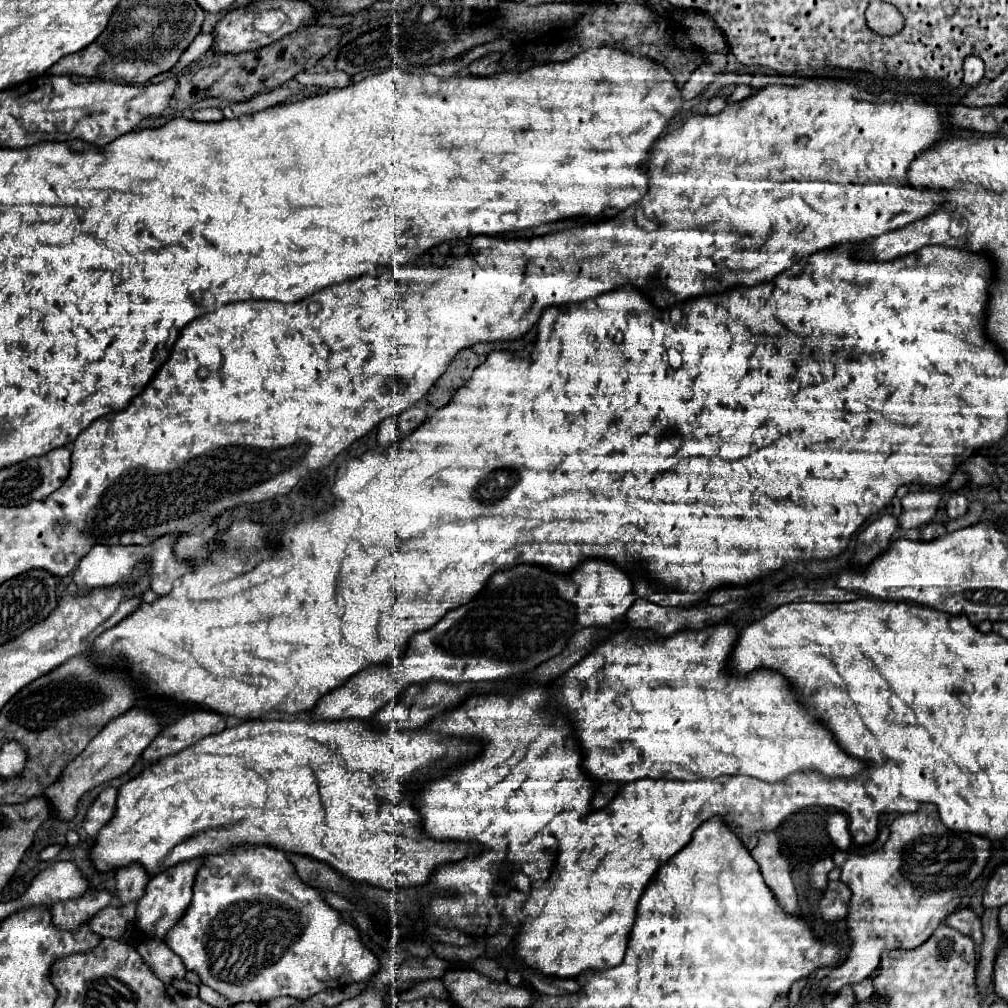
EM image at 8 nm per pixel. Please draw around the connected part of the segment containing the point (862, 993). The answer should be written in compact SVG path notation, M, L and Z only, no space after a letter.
M871 978L855 984L855 986L853 986L853 992L855 992L855 996L857 996L859 1002L861 1002L861 1000L867 1000L867 998L875 992L875 988L873 988L873 984L871 984Z

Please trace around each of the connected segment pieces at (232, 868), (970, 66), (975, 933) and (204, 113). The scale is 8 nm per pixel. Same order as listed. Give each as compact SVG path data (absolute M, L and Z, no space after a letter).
M239 846L235 848L233 852L227 852L227 854L221 854L221 856L209 856L205 858L203 866L199 868L197 876L195 876L195 884L193 884L193 900L187 908L187 912L183 914L183 918L167 932L167 938L165 938L167 946L181 956L183 964L187 970L193 970L201 976L203 984L211 986L213 990L217 990L219 994L227 996L229 1000L233 1002L257 1002L257 1004L263 1004L267 1000L273 1000L277 996L291 996L291 998L297 998L297 1000L307 1000L311 998L313 994L321 992L321 990L329 990L329 988L343 988L343 986L349 986L353 982L363 982L367 978L371 978L377 970L379 970L379 960L377 956L363 946L361 938L359 938L359 932L343 920L343 916L339 914L339 910L331 908L327 902L325 902L325 896L303 884L291 864L291 860L285 856L285 852L281 850L275 850L275 848L269 848L269 846Z
M969 56L965 60L965 76L963 76L963 84L967 86L977 86L983 80L983 60L977 56Z
M963 908L963 910L957 910L953 912L949 918L947 918L947 924L955 930L959 930L961 934L967 934L975 940L977 946L981 946L983 942L983 932L981 932L981 918L969 910L969 908Z
M203 108L203 110L193 112L193 118L197 122L219 122L223 120L223 112L219 108Z

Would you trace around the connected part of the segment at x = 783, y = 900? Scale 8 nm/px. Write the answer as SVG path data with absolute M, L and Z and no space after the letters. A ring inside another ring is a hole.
M775 832L759 834L759 844L751 854L761 868L765 884L775 894L783 912L791 916L799 916L801 908L799 908L797 890L791 880L791 866L779 852L779 840Z

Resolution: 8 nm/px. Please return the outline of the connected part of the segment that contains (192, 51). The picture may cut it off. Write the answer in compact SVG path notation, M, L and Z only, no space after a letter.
M199 34L193 44L187 48L187 52L183 52L183 56L179 58L179 64L175 64L175 68L171 68L171 72L181 72L185 68L189 68L193 62L197 62L213 44L213 36L211 34Z

